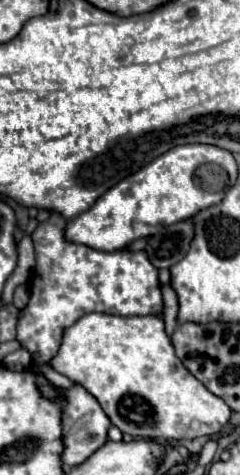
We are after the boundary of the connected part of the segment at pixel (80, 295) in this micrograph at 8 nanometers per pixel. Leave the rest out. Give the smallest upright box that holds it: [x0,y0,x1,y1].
[17,214,163,370]

